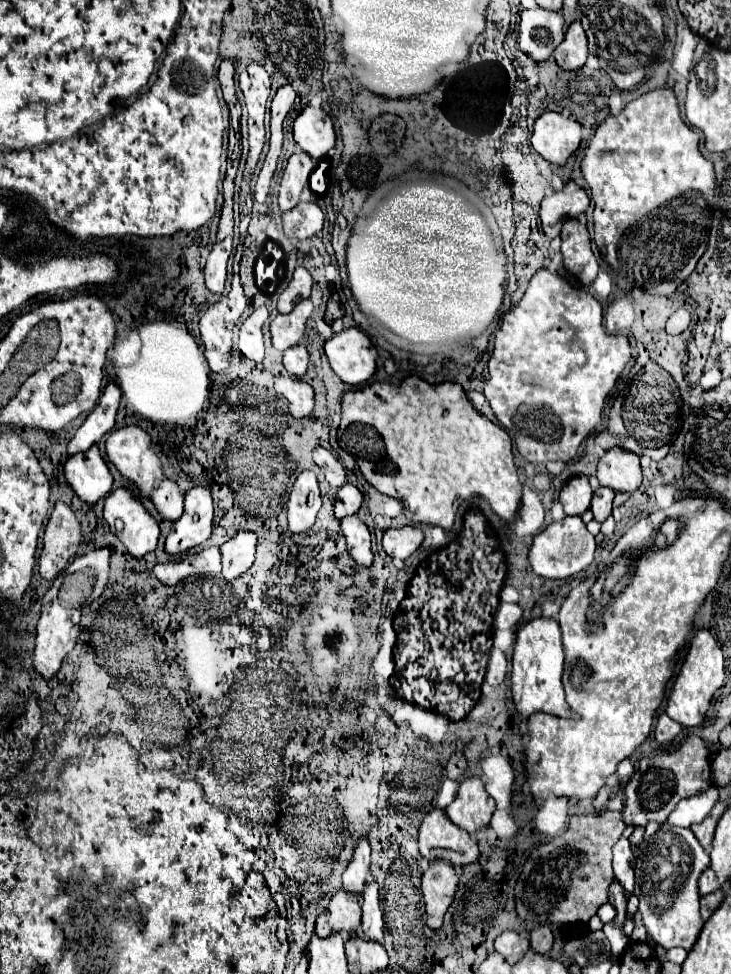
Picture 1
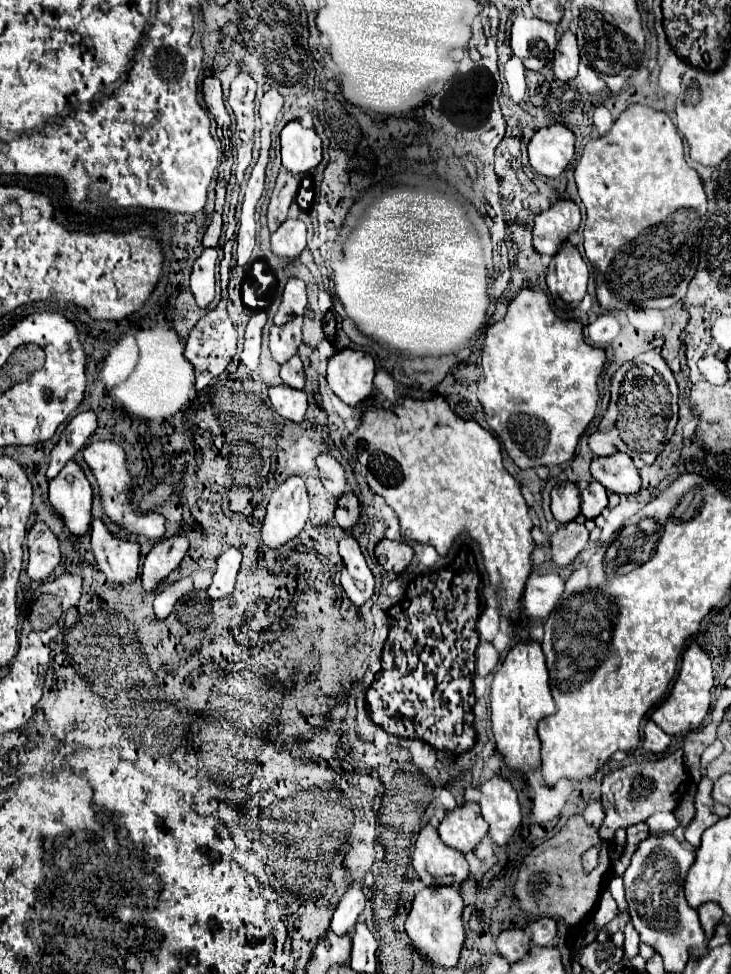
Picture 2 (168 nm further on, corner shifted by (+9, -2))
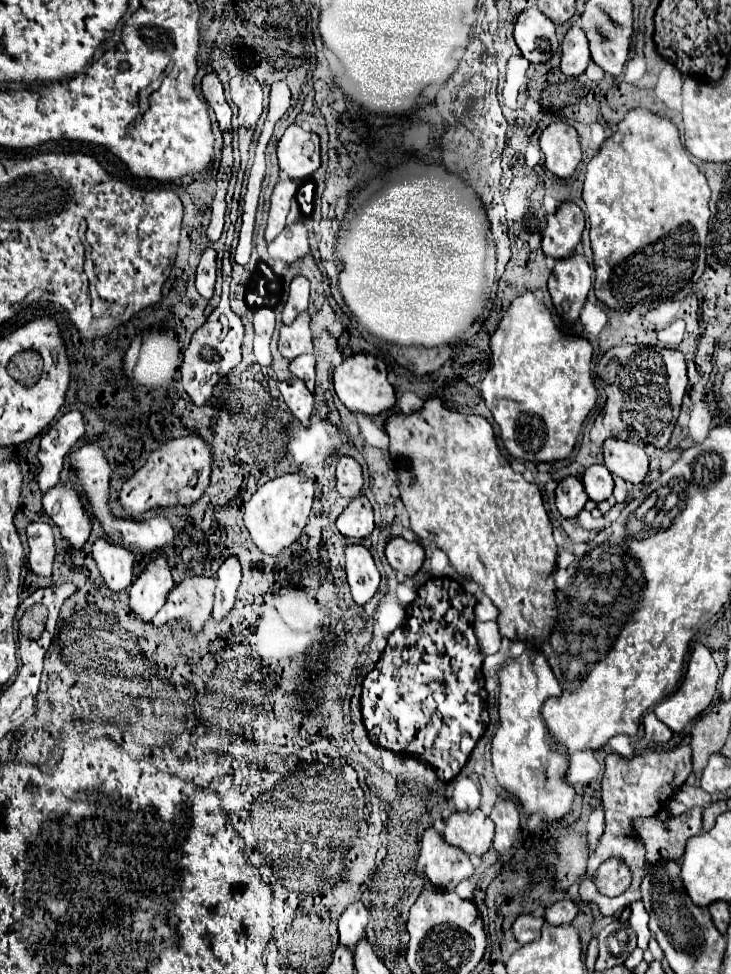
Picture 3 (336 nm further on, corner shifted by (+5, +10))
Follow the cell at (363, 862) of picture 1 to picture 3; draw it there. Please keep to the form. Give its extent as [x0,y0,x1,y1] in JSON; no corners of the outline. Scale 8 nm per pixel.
[338,900,370,950]

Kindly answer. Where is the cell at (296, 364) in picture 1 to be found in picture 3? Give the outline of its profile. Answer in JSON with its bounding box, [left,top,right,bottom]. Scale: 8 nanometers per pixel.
[290,354,314,392]

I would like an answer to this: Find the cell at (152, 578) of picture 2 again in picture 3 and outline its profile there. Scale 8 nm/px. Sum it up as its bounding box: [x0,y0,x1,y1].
[130,556,174,622]

